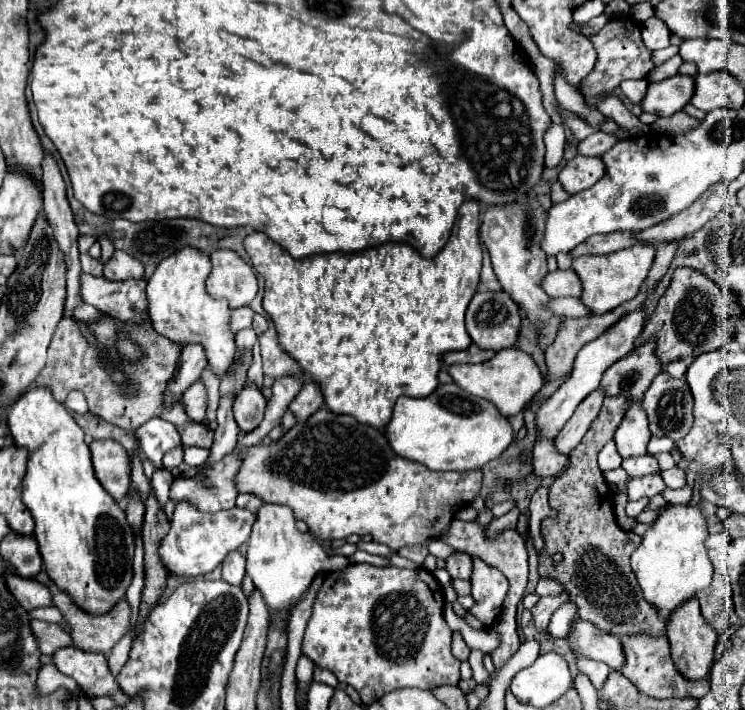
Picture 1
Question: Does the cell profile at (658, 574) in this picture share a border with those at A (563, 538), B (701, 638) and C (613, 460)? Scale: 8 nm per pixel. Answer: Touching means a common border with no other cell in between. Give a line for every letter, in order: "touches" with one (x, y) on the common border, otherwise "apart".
A: touches (639, 583)
B: touches (681, 604)
C: apart

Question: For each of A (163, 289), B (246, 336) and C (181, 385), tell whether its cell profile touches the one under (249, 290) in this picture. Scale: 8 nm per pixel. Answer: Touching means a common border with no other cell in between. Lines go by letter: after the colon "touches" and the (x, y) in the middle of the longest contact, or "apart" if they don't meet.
A: touches (206, 288)
B: apart
C: apart

